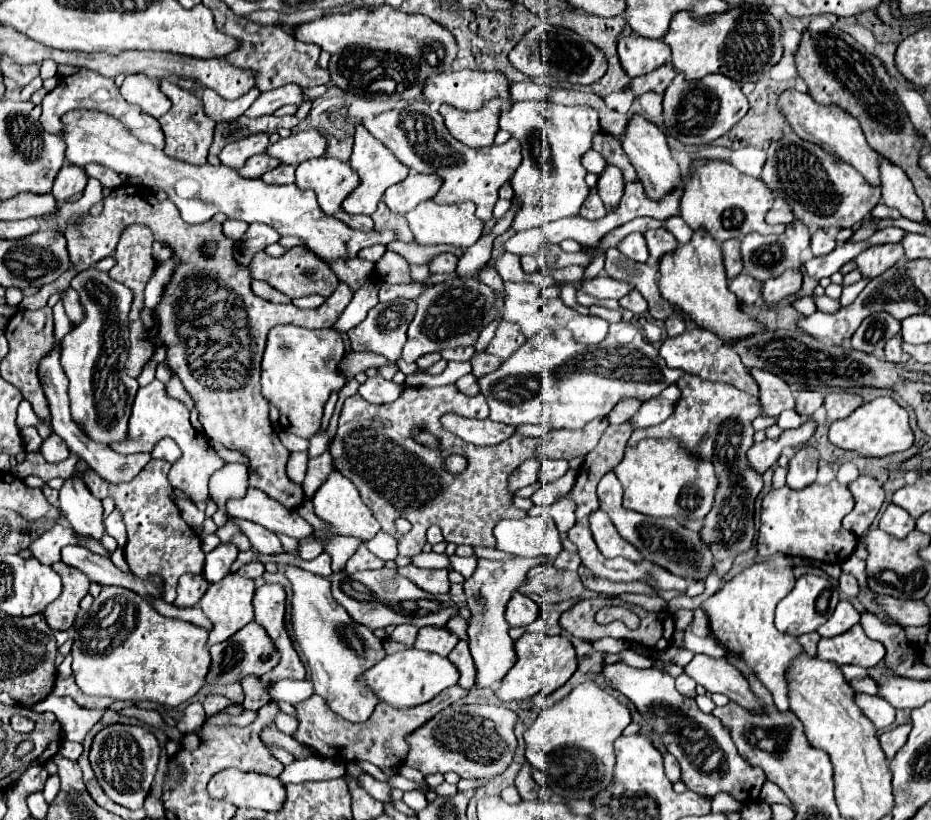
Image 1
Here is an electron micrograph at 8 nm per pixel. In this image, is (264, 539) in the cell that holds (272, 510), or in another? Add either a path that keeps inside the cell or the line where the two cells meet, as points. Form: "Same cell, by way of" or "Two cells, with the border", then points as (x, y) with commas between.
Two cells, with the border (227, 514), (242, 518), (243, 520), (256, 522), (276, 533)

